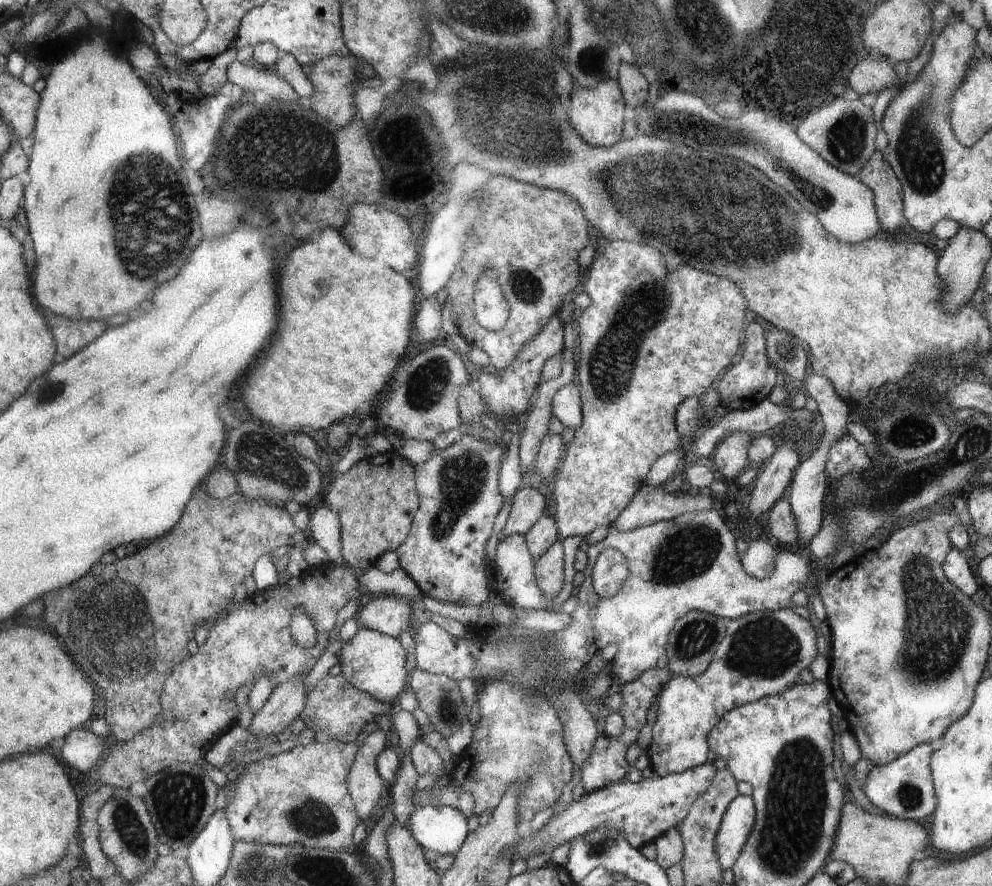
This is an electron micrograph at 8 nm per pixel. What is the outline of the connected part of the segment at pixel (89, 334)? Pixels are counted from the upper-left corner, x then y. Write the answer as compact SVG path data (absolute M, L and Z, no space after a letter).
M53 316L51 328L59 346L58 353L67 359L101 338L107 332L107 322L75 322Z

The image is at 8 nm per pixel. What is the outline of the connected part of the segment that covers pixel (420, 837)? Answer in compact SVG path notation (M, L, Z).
M442 805L416 808L406 828L423 848L435 855L455 854L471 832L461 810Z

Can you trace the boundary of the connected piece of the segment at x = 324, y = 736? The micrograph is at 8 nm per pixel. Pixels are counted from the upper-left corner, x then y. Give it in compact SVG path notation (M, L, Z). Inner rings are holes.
M327 674L309 693L301 719L307 728L317 732L317 739L322 743L337 740L337 742L356 744L363 726L367 723L375 723L374 718L377 715L389 717L392 707L392 704L381 702L371 694L355 688L342 674L336 676Z

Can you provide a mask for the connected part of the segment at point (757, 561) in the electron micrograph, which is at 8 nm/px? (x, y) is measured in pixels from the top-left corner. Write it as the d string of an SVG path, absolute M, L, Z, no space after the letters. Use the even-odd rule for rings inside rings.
M762 538L751 540L743 552L742 564L745 571L751 578L763 580L769 578L769 574L775 568L775 556L778 548L767 544Z

